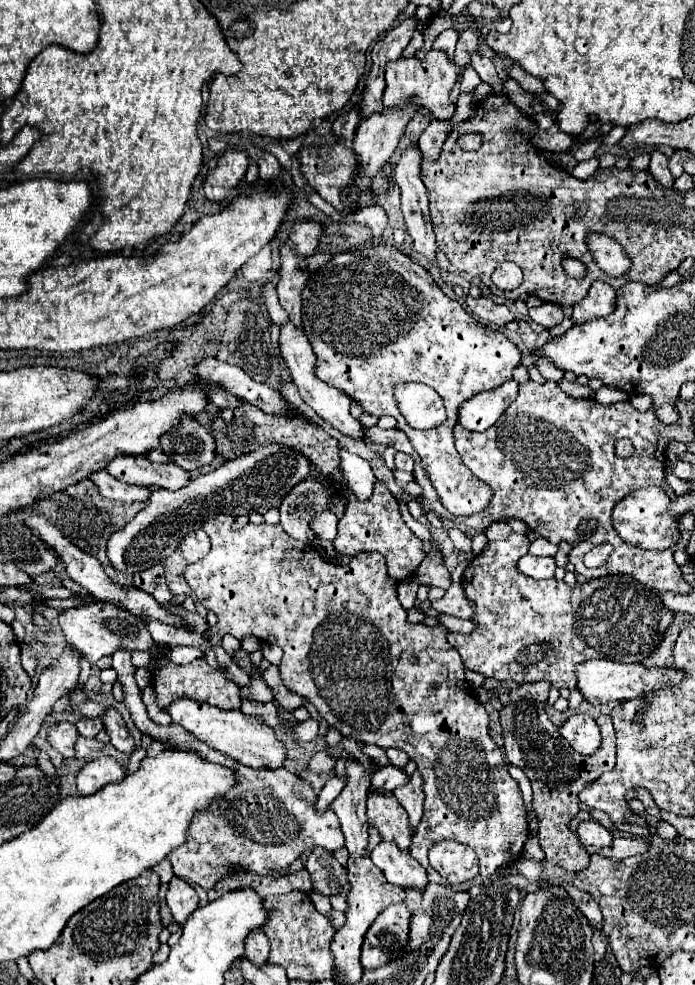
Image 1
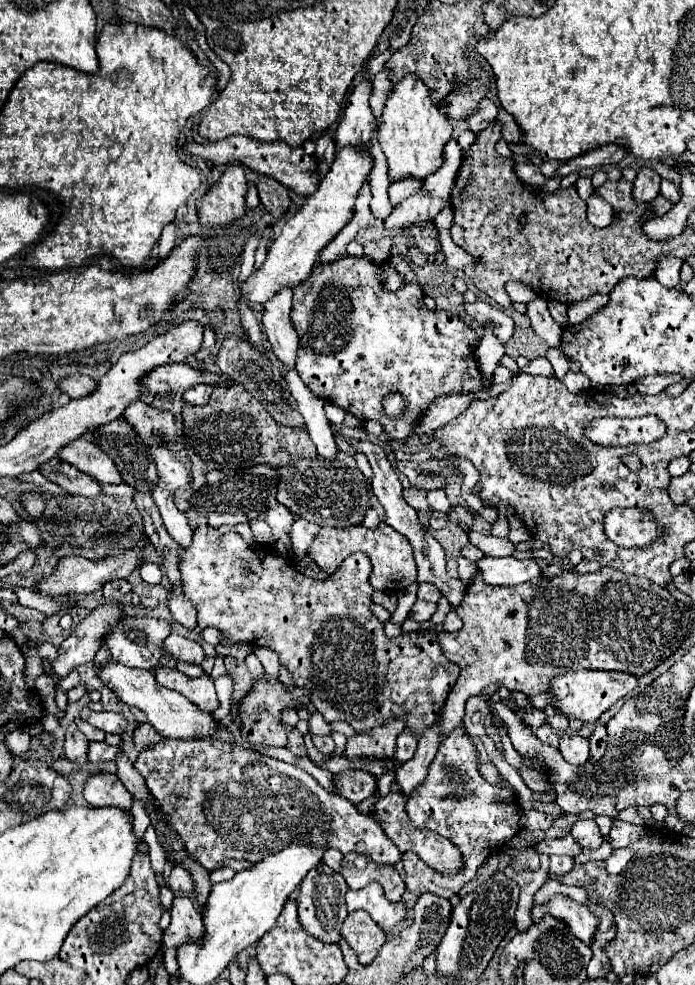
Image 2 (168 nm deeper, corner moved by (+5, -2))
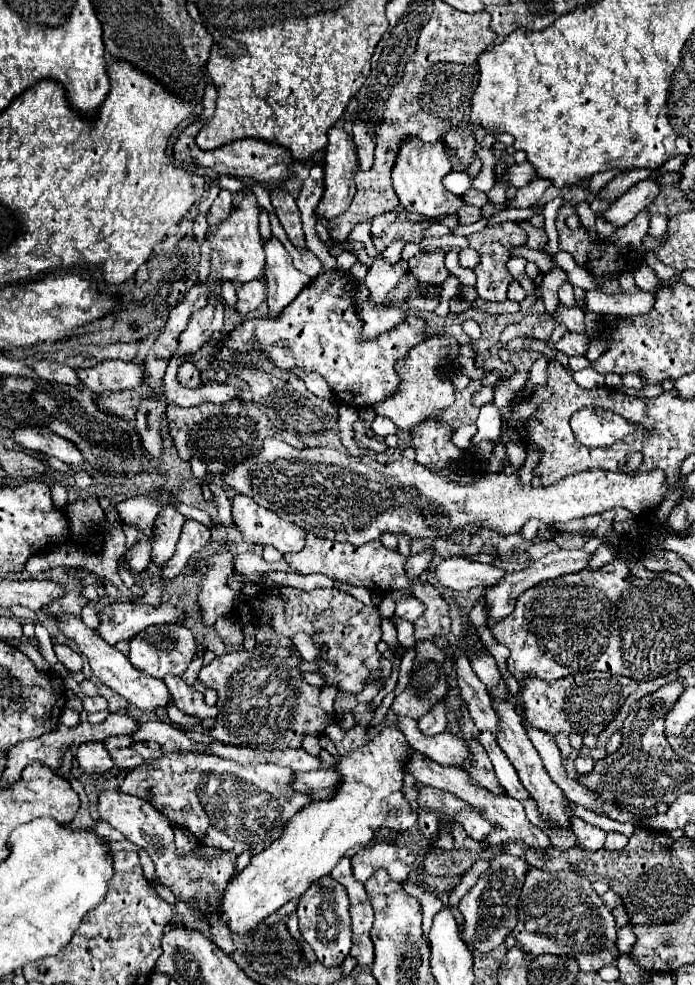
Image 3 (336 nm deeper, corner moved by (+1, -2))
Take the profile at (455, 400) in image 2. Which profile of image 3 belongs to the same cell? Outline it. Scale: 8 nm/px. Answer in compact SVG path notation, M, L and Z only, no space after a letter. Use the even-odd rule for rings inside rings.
M431 334L429 340L421 342L409 352L409 358L397 366L401 374L401 386L393 398L387 398L383 402L377 402L373 408L377 414L391 418L403 432L411 432L413 426L419 422L425 422L425 418L433 418L437 412L447 410L455 404L455 388L449 380L441 380L437 376L437 364L441 358L447 358L447 354L457 356L459 344L445 334Z

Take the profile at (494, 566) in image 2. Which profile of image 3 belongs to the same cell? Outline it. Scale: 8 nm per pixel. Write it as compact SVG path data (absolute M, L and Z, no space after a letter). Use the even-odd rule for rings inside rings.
M457 554L445 558L437 568L437 582L455 592L467 592L471 586L495 586L505 578L505 570L497 564L483 564L477 560L469 560L465 554Z

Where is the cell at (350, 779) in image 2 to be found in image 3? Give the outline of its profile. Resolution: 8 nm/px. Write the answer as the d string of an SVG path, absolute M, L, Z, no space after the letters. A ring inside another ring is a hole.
M317 770L317 772L295 772L293 788L299 792L309 792L315 800L333 798L333 792L337 792L335 786L341 784L341 774L335 770Z

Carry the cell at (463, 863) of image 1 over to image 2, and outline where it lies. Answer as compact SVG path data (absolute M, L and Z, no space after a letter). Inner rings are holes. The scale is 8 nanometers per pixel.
M391 792L391 796L387 796L387 798L383 798L383 800L379 800L375 804L377 822L379 822L381 828L385 828L385 834L393 840L393 844L397 844L397 848L401 852L409 852L409 850L417 852L419 858L423 862L427 862L427 866L431 866L431 868L435 868L435 870L439 870L443 874L453 874L457 868L461 868L463 866L461 852L447 838L439 836L437 832L433 832L433 830L421 832L419 828L415 828L413 822L409 820L407 812L405 812L405 802L407 802L407 798L401 792Z

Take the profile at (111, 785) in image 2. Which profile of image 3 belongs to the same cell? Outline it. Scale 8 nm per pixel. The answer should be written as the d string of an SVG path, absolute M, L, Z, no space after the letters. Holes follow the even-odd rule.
M105 790L105 792L99 794L97 810L99 810L99 816L105 822L109 822L113 828L123 832L129 842L147 850L147 854L151 856L151 860L155 864L157 880L163 882L165 886L169 886L175 896L189 902L193 912L205 914L207 904L219 906L223 888L233 878L233 866L235 866L235 854L233 852L225 852L223 856L213 858L211 862L201 860L193 852L189 852L185 856L177 856L175 854L175 844L173 844L173 828L167 822L167 818L161 812L157 812L147 800L131 796L131 794Z

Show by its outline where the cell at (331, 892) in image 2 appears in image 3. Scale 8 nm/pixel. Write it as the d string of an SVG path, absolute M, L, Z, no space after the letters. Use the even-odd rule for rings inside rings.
M329 876L319 878L299 898L297 916L299 916L301 936L313 948L319 962L323 962L325 966L333 966L347 958L351 950L351 916L349 916L349 896L345 894L345 886L341 886L337 880L331 880Z

